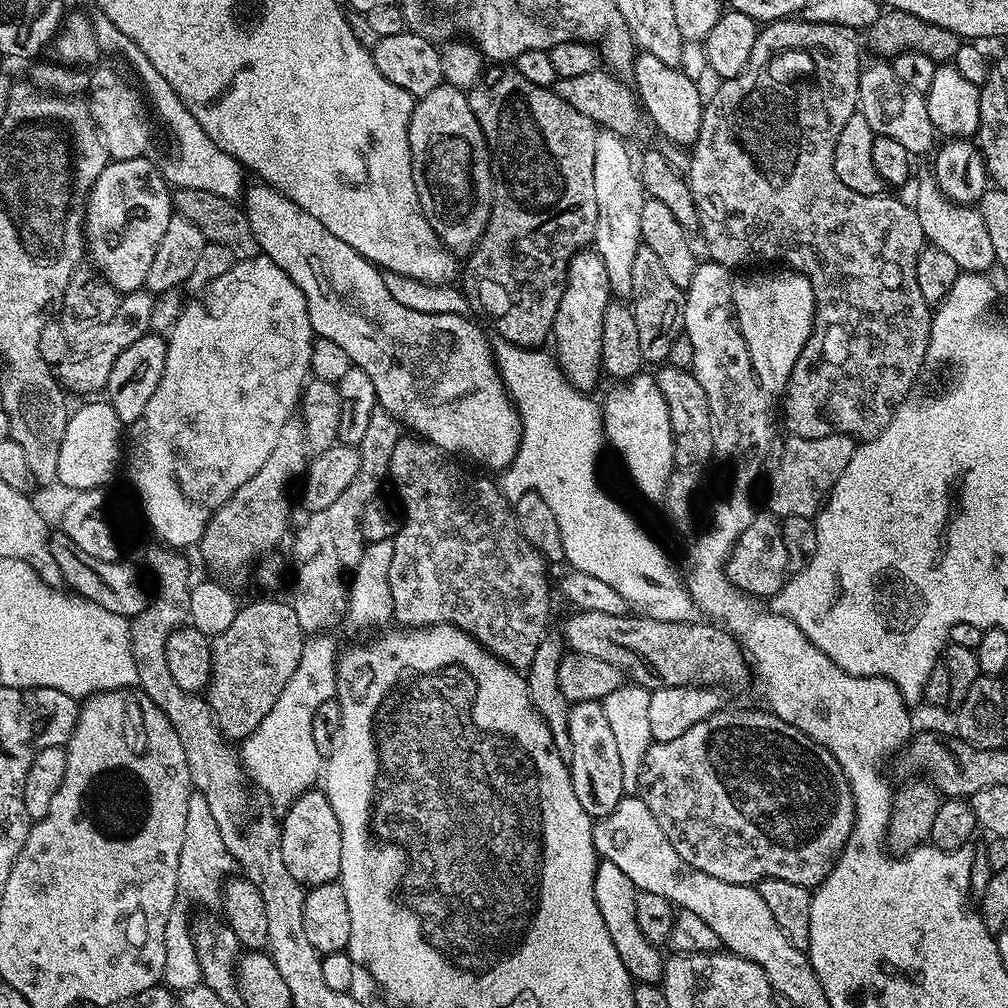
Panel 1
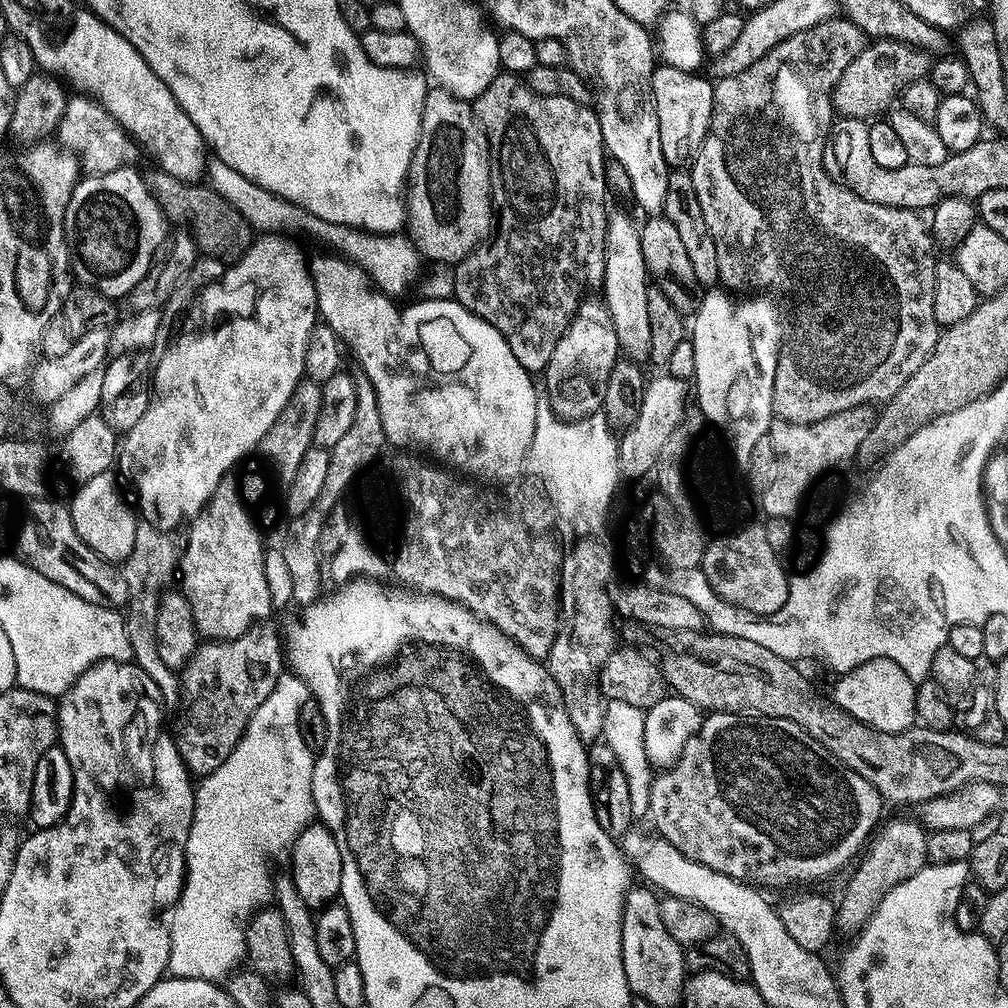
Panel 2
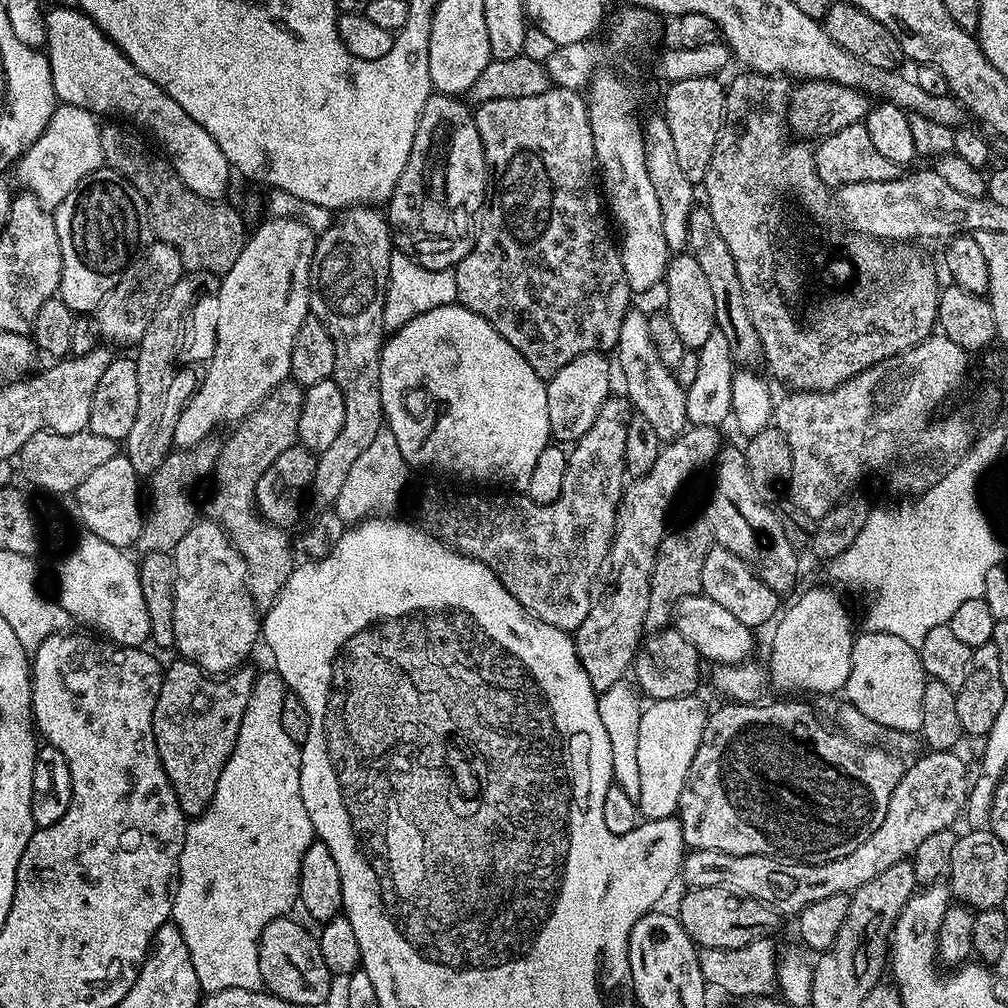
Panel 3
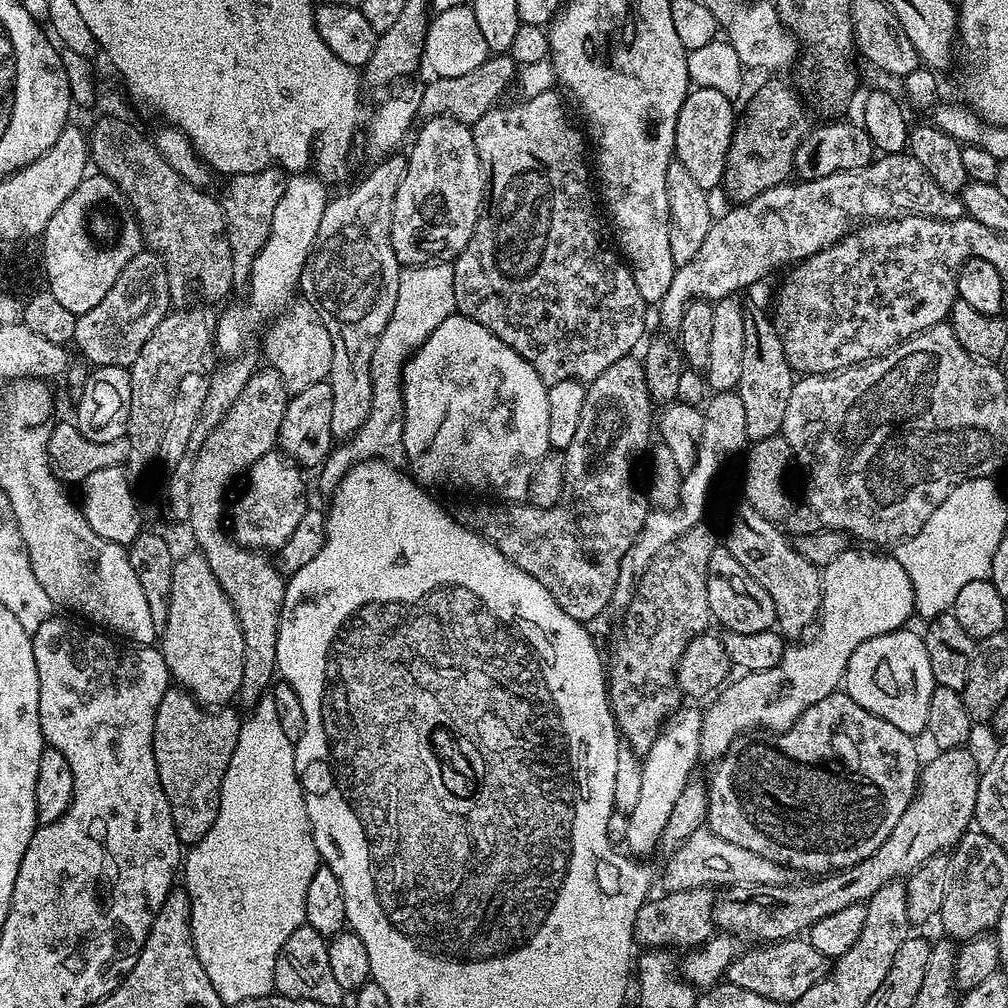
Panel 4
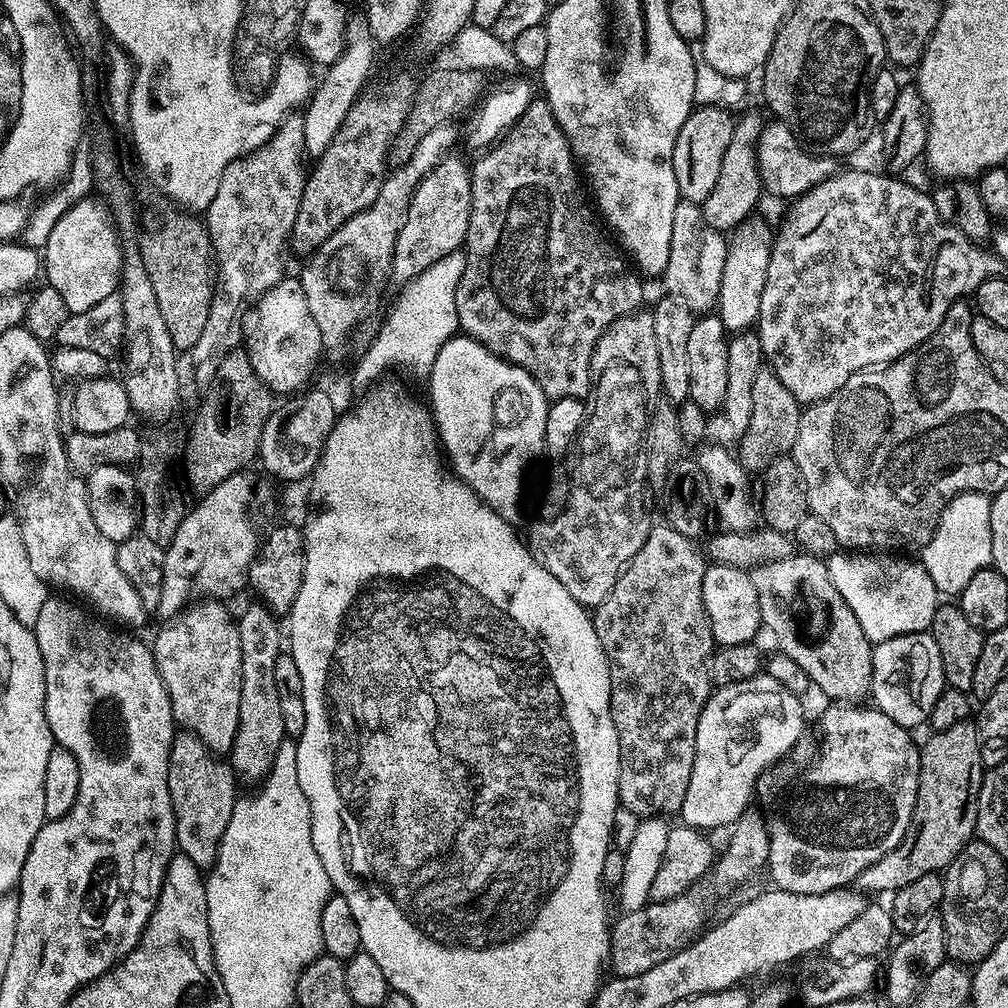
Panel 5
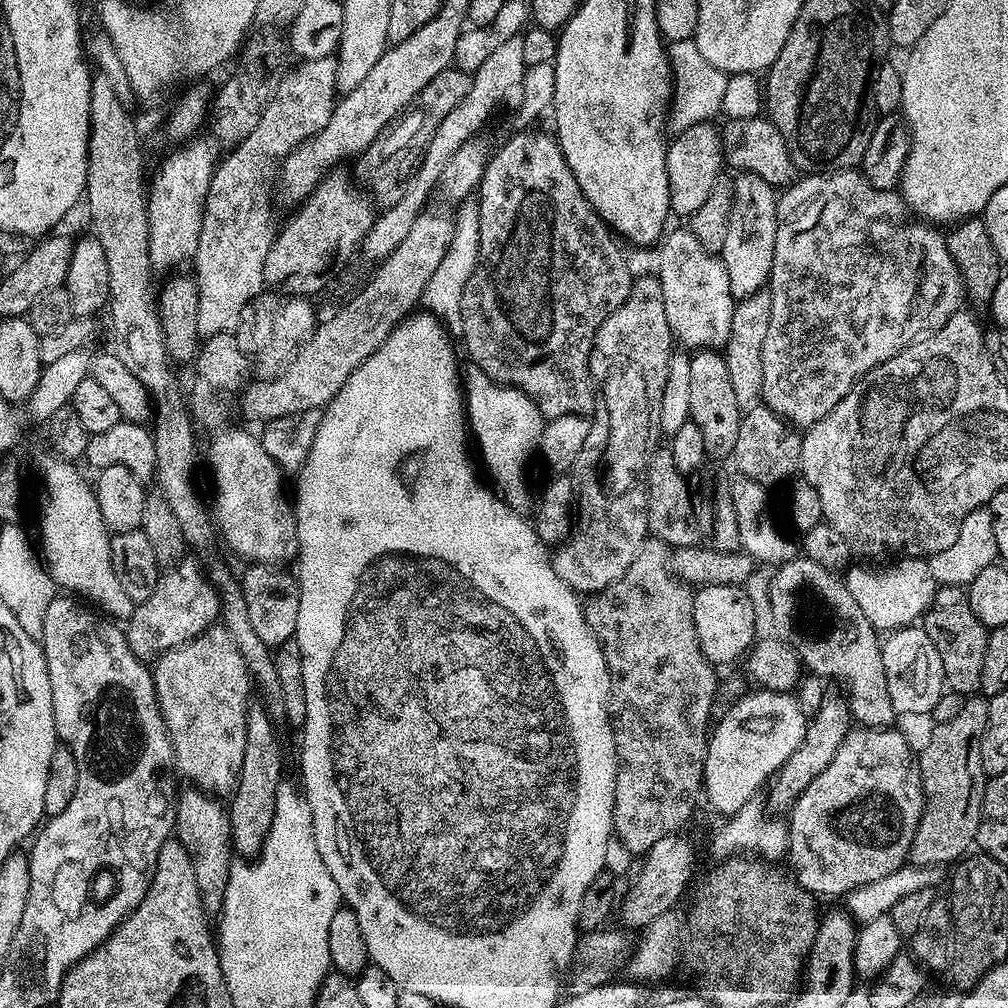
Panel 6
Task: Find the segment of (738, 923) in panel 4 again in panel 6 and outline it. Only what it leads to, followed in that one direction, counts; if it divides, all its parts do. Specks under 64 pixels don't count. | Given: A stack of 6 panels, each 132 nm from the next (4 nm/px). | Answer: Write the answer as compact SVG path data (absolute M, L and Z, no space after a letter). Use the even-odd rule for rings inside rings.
M972 694L967 697L962 706L962 710L950 722L945 724L937 724L932 728L933 732L929 734L928 741L924 744L924 749L919 749L918 763L920 765L920 781L924 787L924 813L920 816L918 822L918 830L914 834L914 842L910 846L908 851L908 860L913 864L919 864L921 866L945 866L953 860L953 862L959 861L961 857L969 851L968 847L973 847L976 839L976 831L980 825L980 811L982 810L982 798L984 797L984 785L986 783L986 777L982 770L982 754L980 753L980 743L982 742L982 734L986 730L986 718L988 717L988 700L983 695Z

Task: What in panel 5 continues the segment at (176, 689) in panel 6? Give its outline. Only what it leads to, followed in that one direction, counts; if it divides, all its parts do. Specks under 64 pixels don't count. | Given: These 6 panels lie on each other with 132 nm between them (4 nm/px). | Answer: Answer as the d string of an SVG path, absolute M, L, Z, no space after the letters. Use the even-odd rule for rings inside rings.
M200 598L195 602L189 603L183 610L163 621L165 624L156 632L156 641L151 641L150 644L152 657L158 666L158 674L162 674L162 682L166 686L166 694L170 698L173 721L181 729L193 732L195 736L202 738L205 746L217 754L231 753L234 734L238 728L238 702L242 698L242 650L240 649L240 639L238 638L238 630L236 629L236 620L234 616L228 613L228 608L224 604L227 603L221 602L216 598Z

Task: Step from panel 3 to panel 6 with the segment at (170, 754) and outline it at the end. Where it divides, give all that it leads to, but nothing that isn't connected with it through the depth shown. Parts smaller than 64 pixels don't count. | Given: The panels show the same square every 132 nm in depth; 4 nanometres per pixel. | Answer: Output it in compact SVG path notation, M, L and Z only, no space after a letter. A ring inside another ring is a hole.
M188 786L184 793L174 800L174 836L190 854L194 866L194 879L198 881L200 901L205 913L219 913L224 901L228 881L228 868L234 859L232 827L228 821L228 808L215 795L201 792L195 786Z

